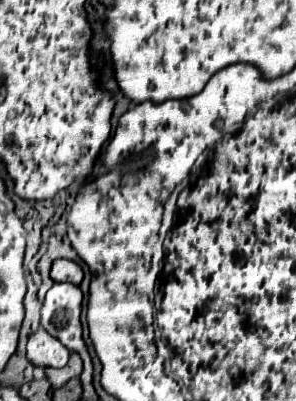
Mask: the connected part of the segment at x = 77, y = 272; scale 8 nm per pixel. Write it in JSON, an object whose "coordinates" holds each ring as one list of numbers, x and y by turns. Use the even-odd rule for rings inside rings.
{"coordinates":[[55,260,51,268,51,278,55,282,73,282,81,284,83,280,83,270,73,262,73,260]]}

